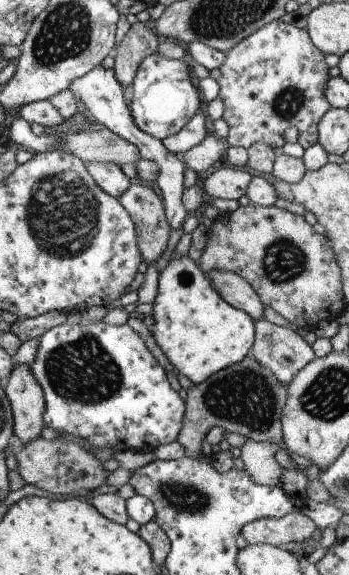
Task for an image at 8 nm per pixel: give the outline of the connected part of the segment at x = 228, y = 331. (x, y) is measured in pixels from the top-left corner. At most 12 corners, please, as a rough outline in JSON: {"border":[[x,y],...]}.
{"border":[[192,258],[160,272],[152,333],[192,384],[242,361],[255,321]]}

